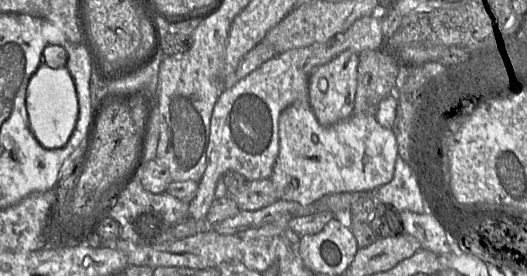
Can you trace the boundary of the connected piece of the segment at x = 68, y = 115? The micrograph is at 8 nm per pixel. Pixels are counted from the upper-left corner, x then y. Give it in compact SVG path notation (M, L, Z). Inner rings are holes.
M47 65L39 67L27 86L26 109L30 129L37 141L47 149L64 147L75 129L79 113L76 87L69 70Z

